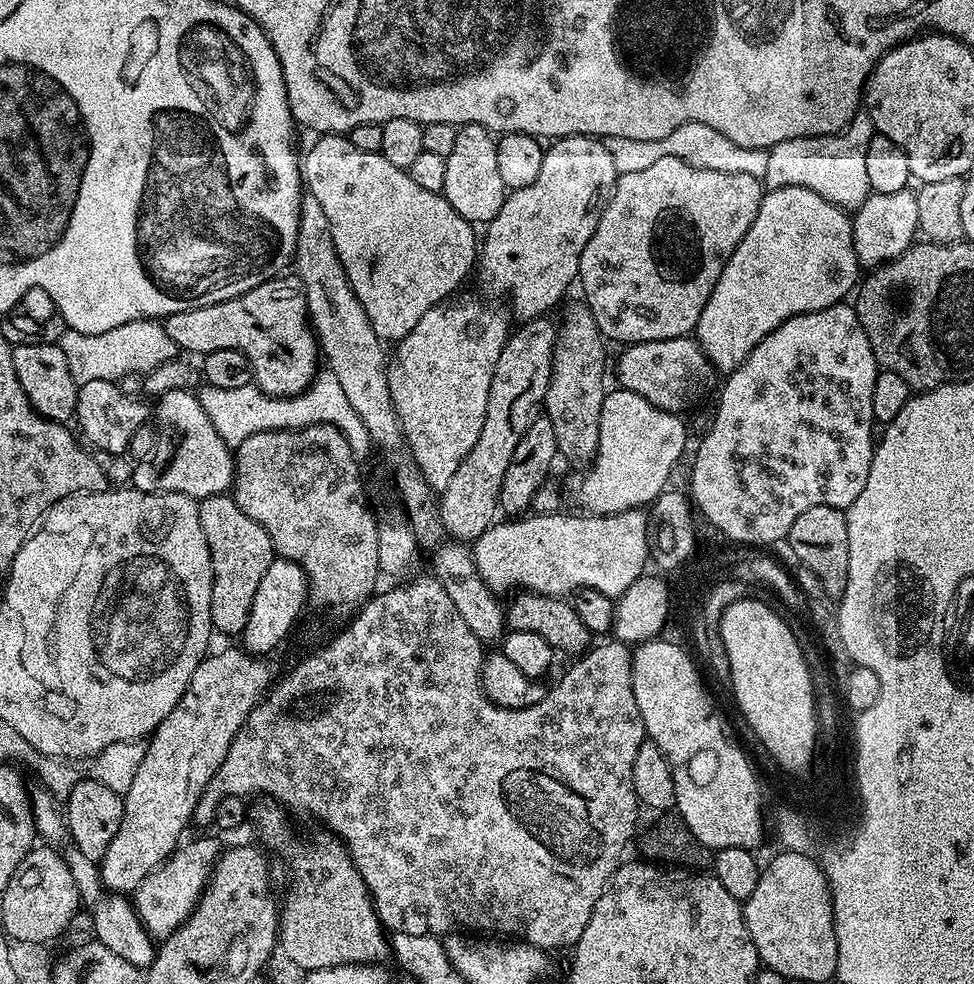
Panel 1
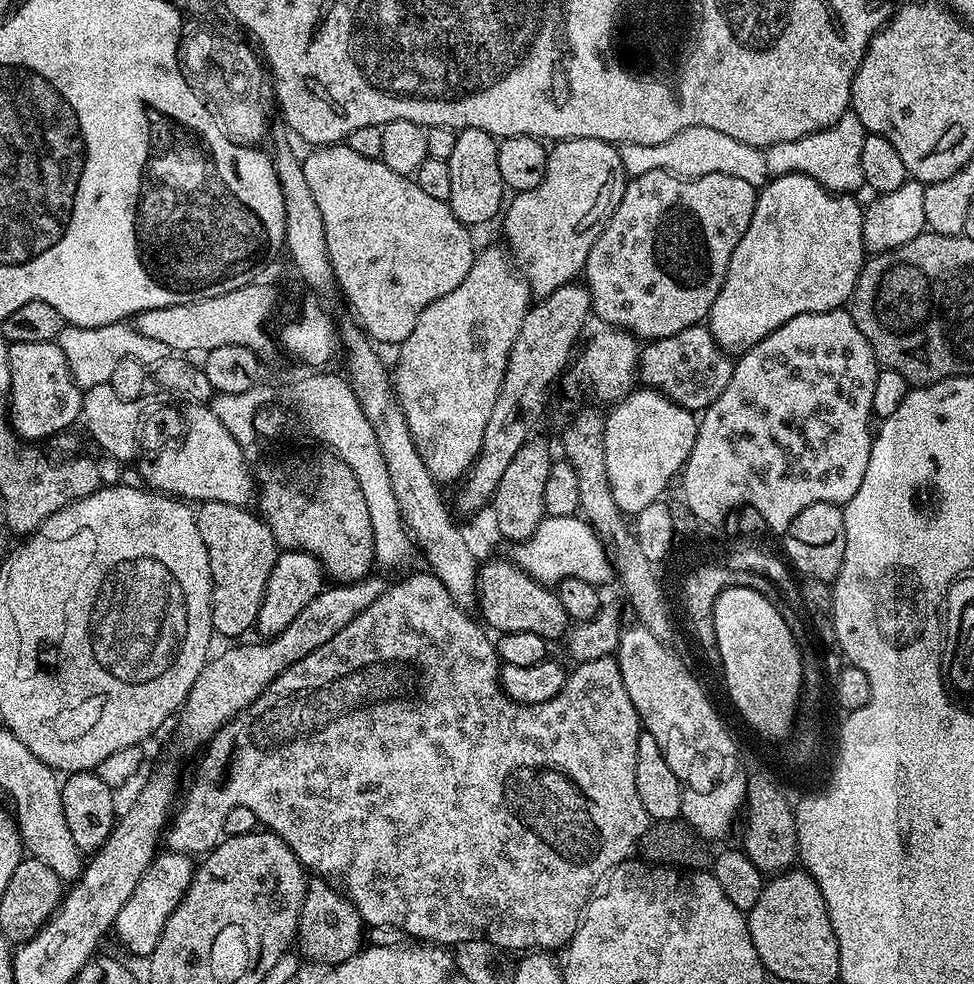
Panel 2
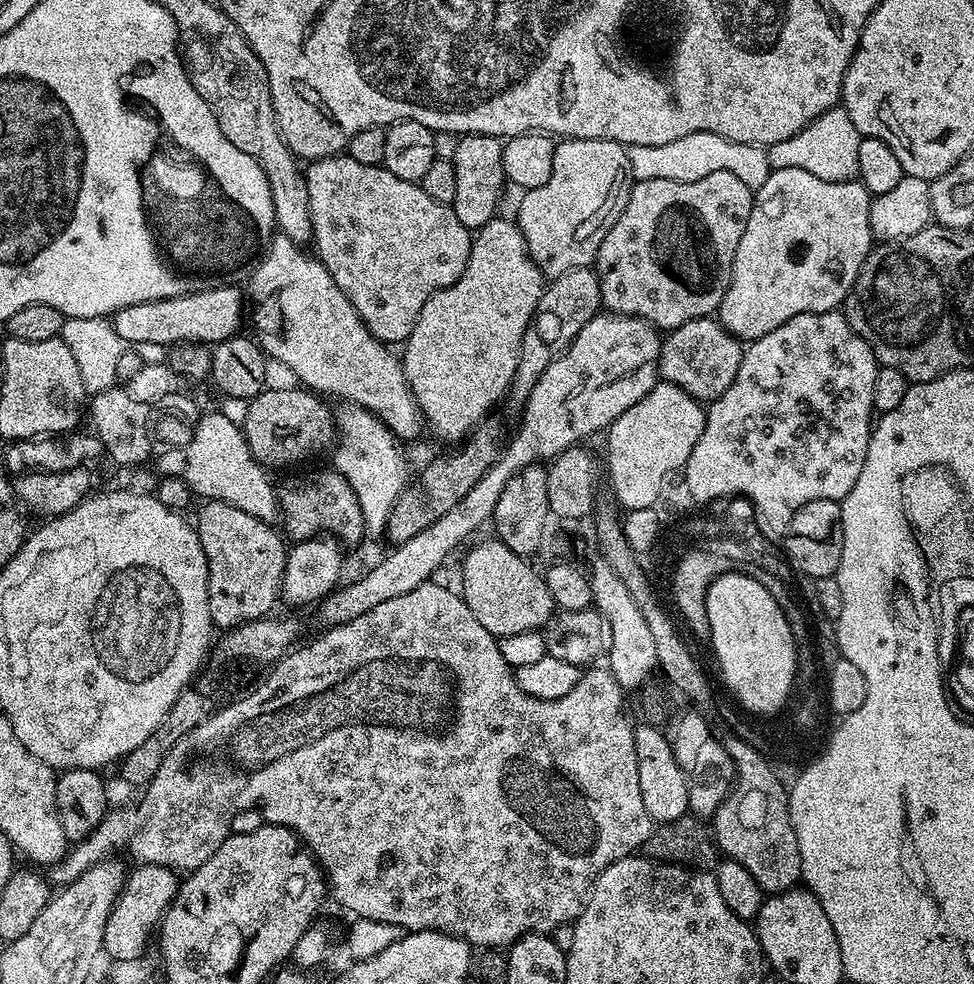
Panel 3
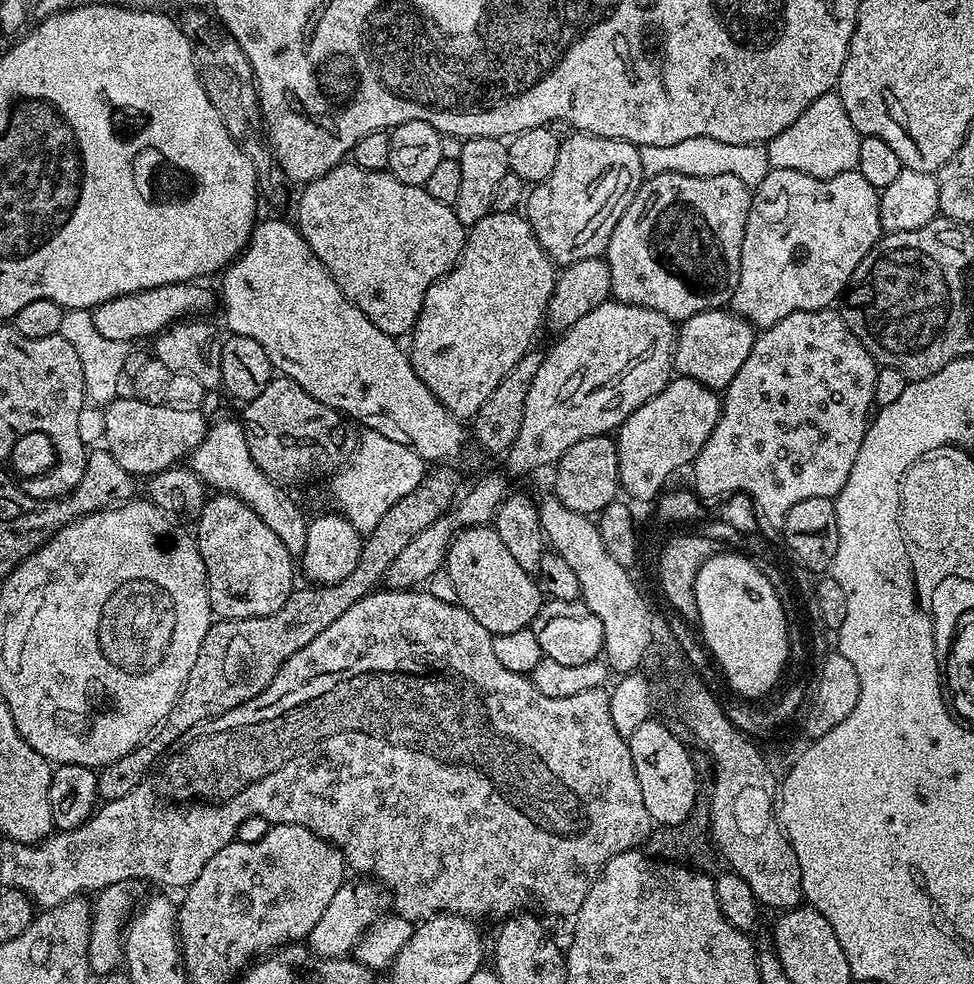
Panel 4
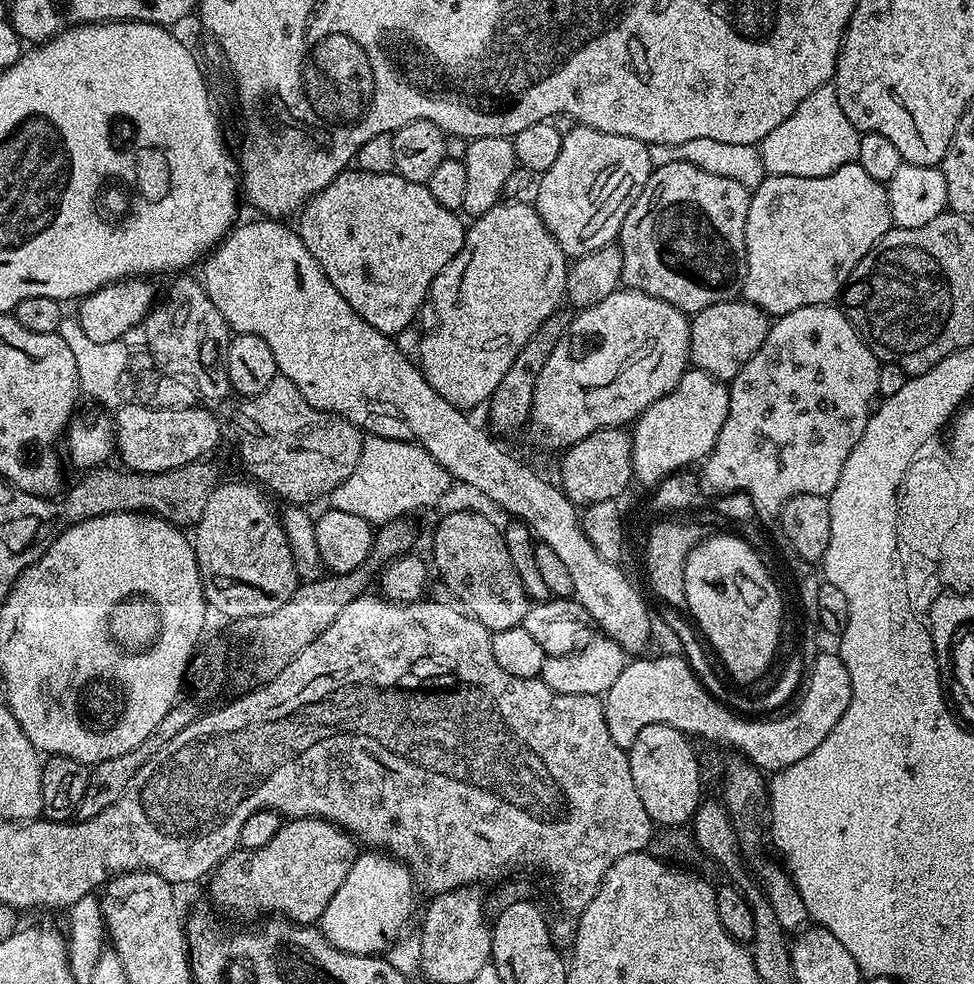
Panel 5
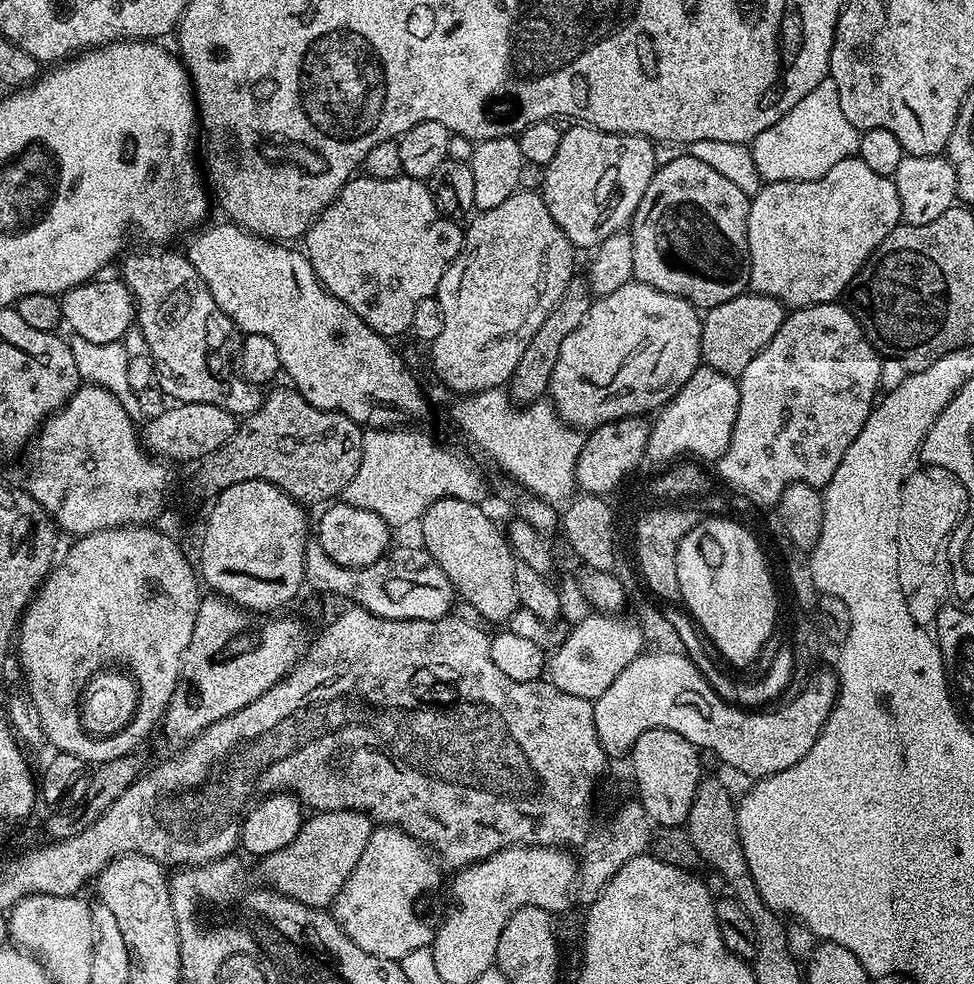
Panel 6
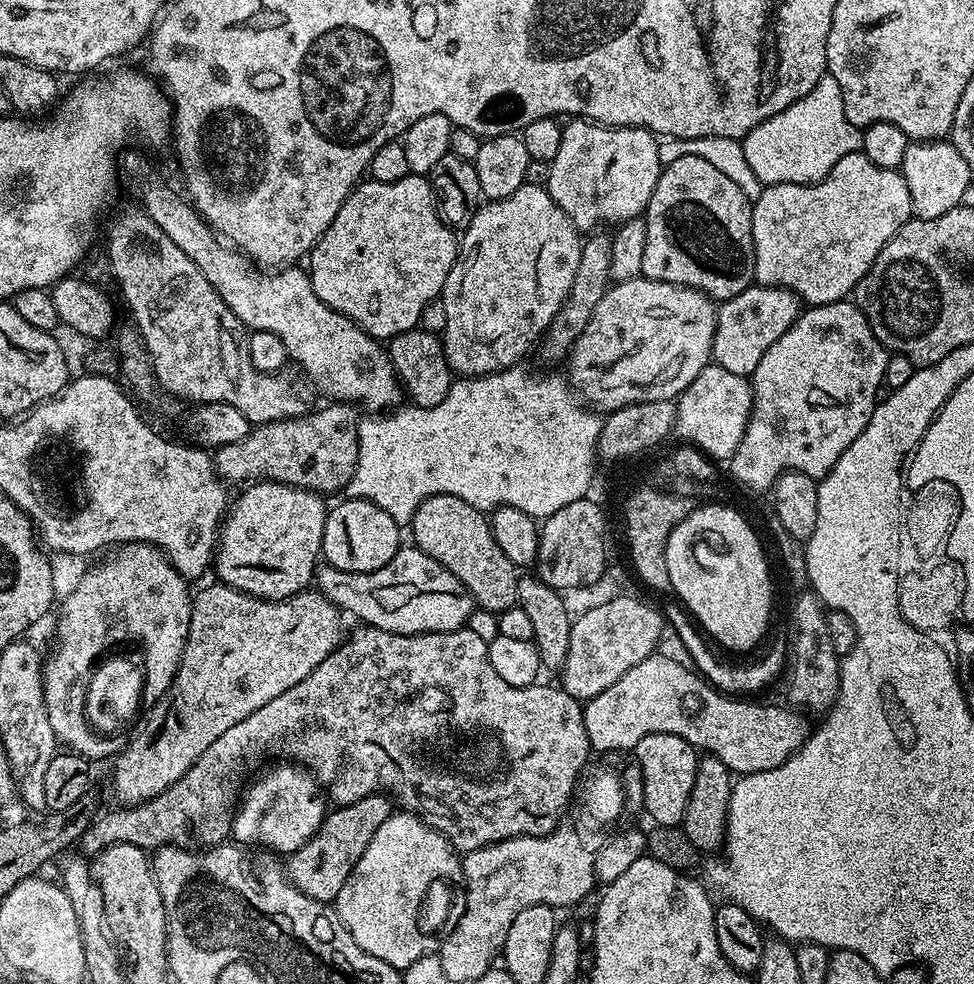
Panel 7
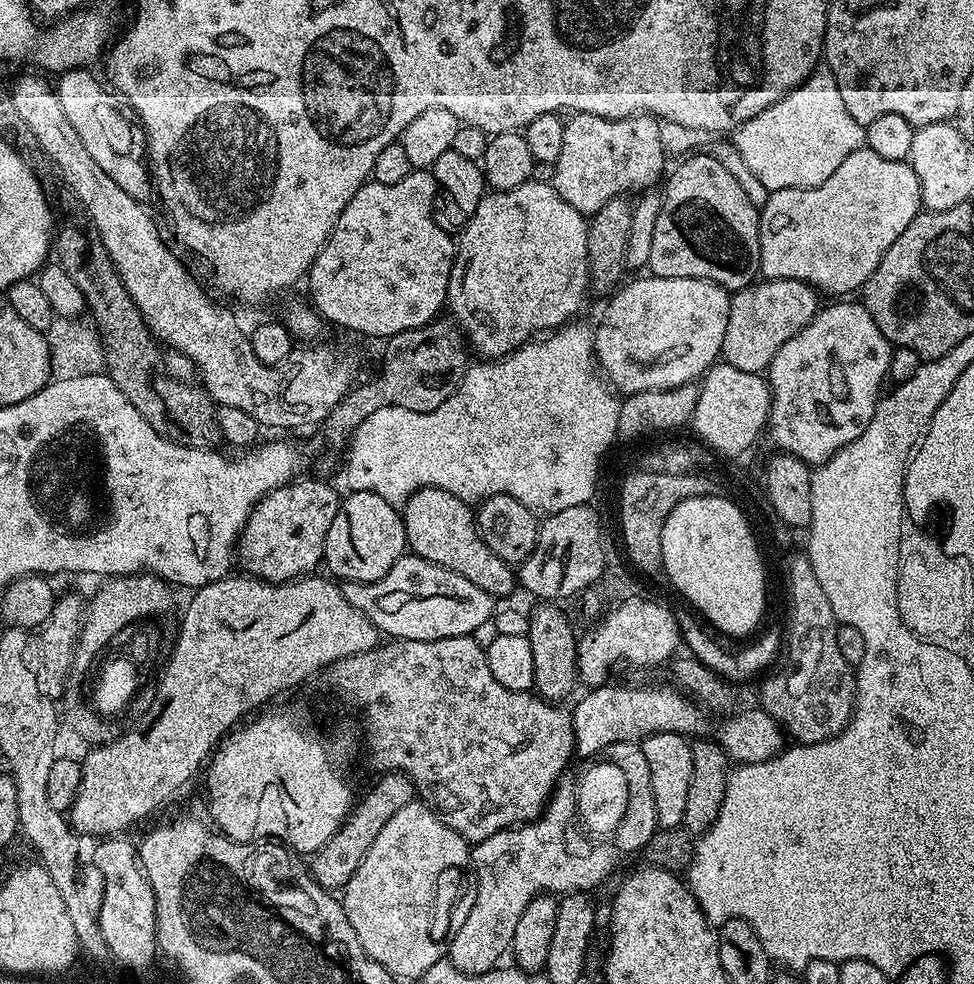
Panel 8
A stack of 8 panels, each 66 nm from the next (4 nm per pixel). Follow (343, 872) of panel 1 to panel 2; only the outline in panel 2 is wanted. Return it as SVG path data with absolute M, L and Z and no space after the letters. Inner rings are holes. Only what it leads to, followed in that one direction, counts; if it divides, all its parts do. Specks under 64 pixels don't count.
M320 878L309 883L308 893L300 911L300 925L296 931L296 940L301 948L299 951L304 951L312 960L321 960L324 966L340 964L361 951L366 931L364 920L352 905L352 901L343 891L335 892L328 884L331 883Z

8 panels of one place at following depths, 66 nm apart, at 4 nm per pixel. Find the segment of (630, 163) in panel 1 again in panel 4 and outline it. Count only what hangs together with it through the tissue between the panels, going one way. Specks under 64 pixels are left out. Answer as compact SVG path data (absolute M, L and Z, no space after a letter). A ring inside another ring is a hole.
M699 136L698 138L686 138L683 142L674 142L674 146L639 146L639 150L645 177L657 176L658 174L686 174L694 178L710 178L718 174L730 174L734 178L738 178L738 182L742 182L747 188L754 190L770 171L768 149L759 144L718 142L718 138Z

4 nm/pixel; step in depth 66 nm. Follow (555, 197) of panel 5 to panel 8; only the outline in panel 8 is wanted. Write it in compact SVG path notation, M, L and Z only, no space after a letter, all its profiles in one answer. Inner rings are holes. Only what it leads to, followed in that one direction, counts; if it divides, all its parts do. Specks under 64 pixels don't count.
M585 112L569 115L562 134L562 154L558 154L558 162L551 169L552 187L574 206L574 210L585 214L602 210L606 202L619 196L651 189L655 185L652 183L656 179L659 181L666 172L660 124L661 121L651 114L627 116L621 120Z

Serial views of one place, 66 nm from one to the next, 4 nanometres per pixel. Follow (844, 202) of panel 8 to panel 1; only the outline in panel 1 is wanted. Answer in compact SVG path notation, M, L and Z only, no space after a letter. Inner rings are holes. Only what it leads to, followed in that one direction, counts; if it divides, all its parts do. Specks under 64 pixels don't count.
M788 184L785 188L765 191L764 201L758 206L758 218L754 218L742 242L738 242L734 254L730 254L702 310L702 318L698 318L694 339L717 373L730 373L751 354L758 342L778 330L782 322L803 312L817 312L841 303L847 297L844 295L857 287L861 276L862 269L854 254L852 216L845 209L826 202L826 198L802 186Z

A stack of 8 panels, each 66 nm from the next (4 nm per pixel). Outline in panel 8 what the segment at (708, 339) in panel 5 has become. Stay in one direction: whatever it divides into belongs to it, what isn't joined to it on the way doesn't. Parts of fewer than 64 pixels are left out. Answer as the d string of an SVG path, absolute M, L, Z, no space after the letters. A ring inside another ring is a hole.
M766 280L753 282L731 293L732 305L726 318L723 363L738 370L763 373L774 354L816 317L822 300L815 288L797 280Z

